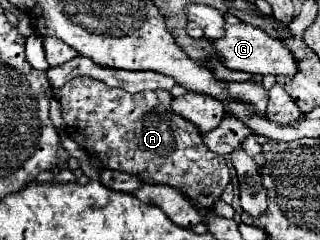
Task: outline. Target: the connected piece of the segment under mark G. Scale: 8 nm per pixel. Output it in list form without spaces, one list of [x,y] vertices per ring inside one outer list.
[[[237,23],[237,25],[225,25],[225,35],[221,39],[213,41],[213,47],[223,61],[223,65],[231,71],[245,71],[251,75],[295,75],[295,59],[293,55],[283,47],[279,39],[269,37],[265,31],[253,25]]]

